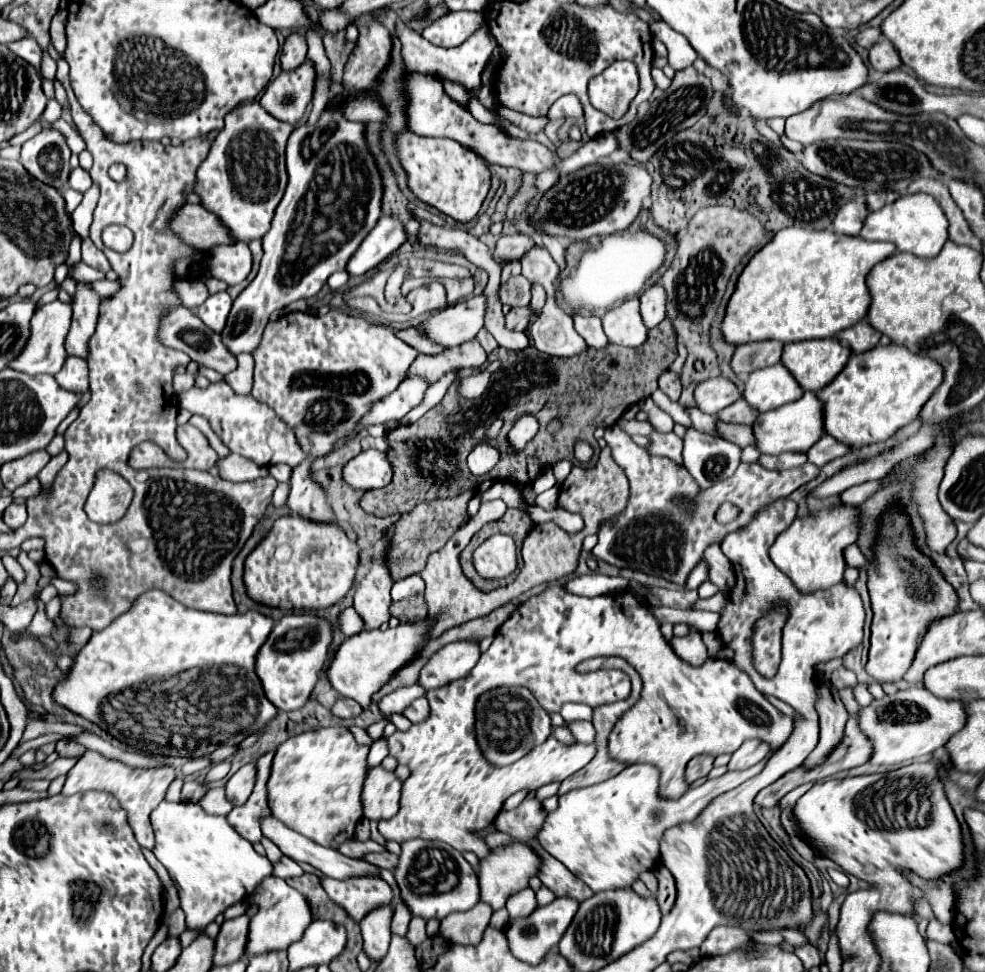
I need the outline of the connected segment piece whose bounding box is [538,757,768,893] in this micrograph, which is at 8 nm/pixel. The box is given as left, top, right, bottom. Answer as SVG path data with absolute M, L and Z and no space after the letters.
M768 757L752 769L728 771L718 779L708 779L704 785L688 789L680 799L662 799L658 793L660 771L654 765L636 763L610 781L562 795L558 809L548 813L538 839L552 857L564 863L568 871L584 881L594 893L630 887L640 873L652 871L656 869L656 863L662 863L660 841L666 829L694 821L718 795L736 789L758 775L766 761Z

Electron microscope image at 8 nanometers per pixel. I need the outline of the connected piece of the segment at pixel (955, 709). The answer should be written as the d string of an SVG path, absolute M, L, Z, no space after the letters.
M910 687L896 695L886 695L870 707L860 709L860 729L874 741L874 765L894 765L910 761L944 747L948 739L966 725L962 701L946 701L932 695L926 687Z

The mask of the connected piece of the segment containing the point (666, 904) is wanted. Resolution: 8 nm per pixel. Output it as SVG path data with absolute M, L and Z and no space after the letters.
M658 867L654 873L656 873L656 877L658 877L658 893L656 893L656 901L658 901L658 905L660 905L662 915L668 915L668 911L672 909L674 899L676 899L674 877L672 877L672 873L670 873L666 867Z

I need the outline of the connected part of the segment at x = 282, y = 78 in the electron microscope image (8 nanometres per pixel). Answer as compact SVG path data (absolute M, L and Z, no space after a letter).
M304 61L304 65L292 71L282 71L274 81L270 81L260 97L260 105L272 117L296 125L312 101L314 81L316 69L312 61Z

